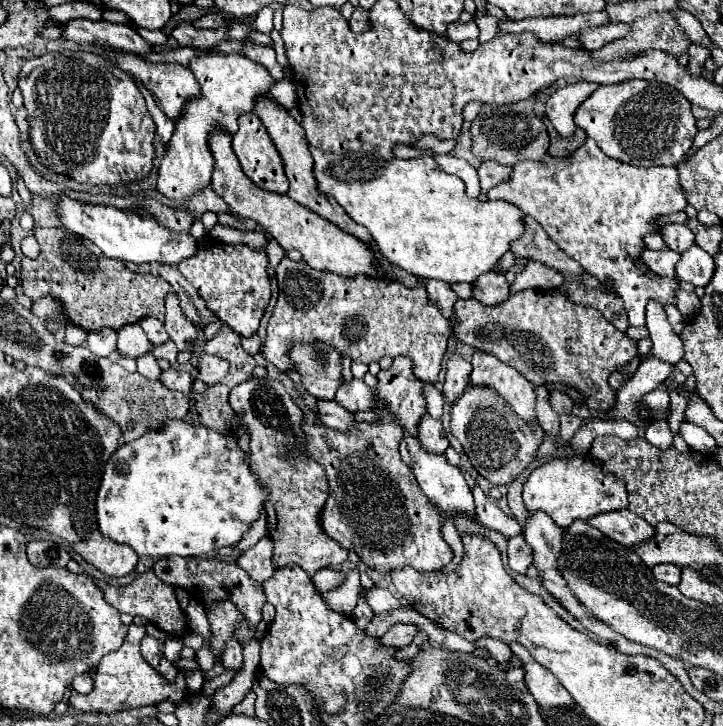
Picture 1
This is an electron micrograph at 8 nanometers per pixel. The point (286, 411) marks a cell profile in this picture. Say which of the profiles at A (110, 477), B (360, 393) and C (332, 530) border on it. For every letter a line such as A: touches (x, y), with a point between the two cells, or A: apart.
A: touches (259, 483)
B: apart
C: touches (327, 489)

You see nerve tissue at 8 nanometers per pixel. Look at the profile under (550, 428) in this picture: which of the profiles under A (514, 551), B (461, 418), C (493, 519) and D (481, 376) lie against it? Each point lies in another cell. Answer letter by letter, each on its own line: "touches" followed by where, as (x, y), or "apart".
A: apart
B: touches (541, 430)
C: apart
D: touches (535, 405)

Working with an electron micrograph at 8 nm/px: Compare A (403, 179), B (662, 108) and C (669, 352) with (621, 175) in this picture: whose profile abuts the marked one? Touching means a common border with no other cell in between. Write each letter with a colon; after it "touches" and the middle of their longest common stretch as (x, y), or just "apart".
A: touches (509, 202)
B: touches (624, 161)
C: touches (647, 304)

